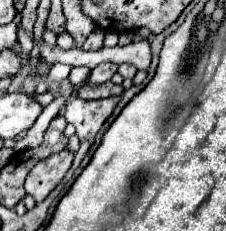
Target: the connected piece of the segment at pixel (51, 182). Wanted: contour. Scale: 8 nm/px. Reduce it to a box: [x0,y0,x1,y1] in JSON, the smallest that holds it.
[24,149,74,203]

